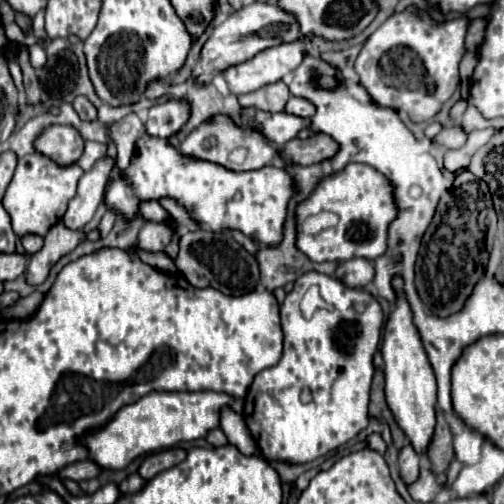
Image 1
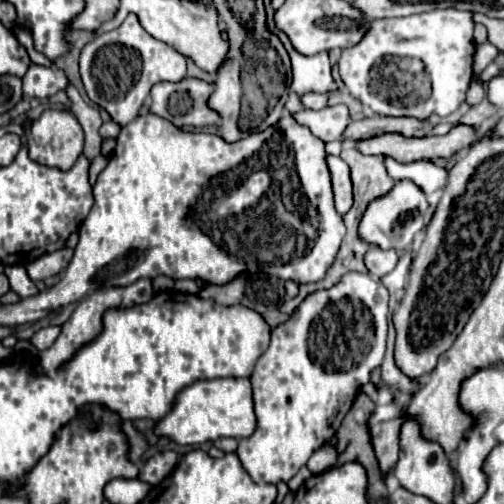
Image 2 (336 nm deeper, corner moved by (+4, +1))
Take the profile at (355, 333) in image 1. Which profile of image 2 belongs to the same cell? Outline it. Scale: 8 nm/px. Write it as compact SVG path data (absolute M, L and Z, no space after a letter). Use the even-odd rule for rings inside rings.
M346 273L330 287L308 295L288 317L272 331L268 349L256 363L250 377L254 391L254 411L258 417L256 431L240 439L236 455L244 469L256 483L290 481L302 465L326 445L338 431L342 419L350 411L362 385L370 381L370 375L380 367L386 351L388 333L388 291L370 273Z

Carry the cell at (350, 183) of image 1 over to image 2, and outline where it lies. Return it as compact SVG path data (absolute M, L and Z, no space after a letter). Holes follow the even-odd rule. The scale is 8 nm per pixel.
M398 181L386 195L376 197L368 203L360 223L358 223L358 237L368 245L376 245L380 249L396 249L402 251L412 245L414 235L424 225L424 213L428 209L424 193L412 181Z

